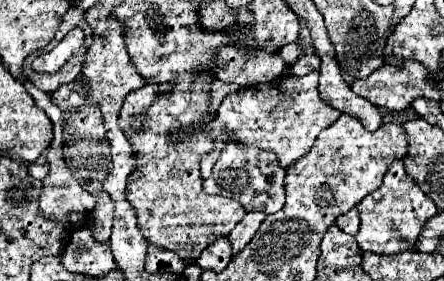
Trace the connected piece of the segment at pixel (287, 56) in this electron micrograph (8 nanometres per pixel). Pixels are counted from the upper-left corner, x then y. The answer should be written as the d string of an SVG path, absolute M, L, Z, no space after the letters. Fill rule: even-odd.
M293 42L293 44L287 44L287 46L283 46L279 54L283 56L283 60L285 60L285 64L287 64L287 70L285 70L285 72L289 74L289 66L291 66L291 64L293 64L293 62L295 62L295 60L297 60L297 58L303 54L303 52L301 52L299 44L297 44L297 42Z

